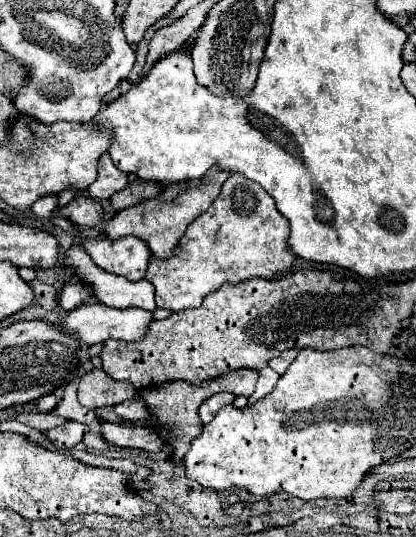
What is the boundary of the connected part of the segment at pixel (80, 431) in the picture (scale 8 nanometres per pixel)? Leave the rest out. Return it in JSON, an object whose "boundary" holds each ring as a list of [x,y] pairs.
{"boundary":[[[65,421],[59,427],[53,427],[45,431],[43,435],[57,447],[57,449],[73,449],[75,445],[81,443],[83,435],[87,433],[87,425],[77,423],[77,421]]]}

